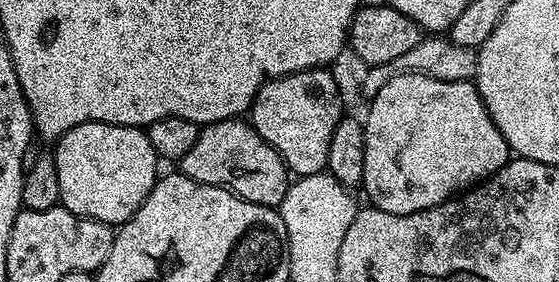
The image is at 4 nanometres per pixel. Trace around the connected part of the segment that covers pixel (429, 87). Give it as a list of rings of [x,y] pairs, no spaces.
[[[411,71],[386,81],[367,106],[368,116],[363,117],[366,170],[362,192],[368,195],[371,207],[386,214],[414,214],[444,204],[493,176],[510,159],[506,138],[494,126],[472,80],[442,82]]]

